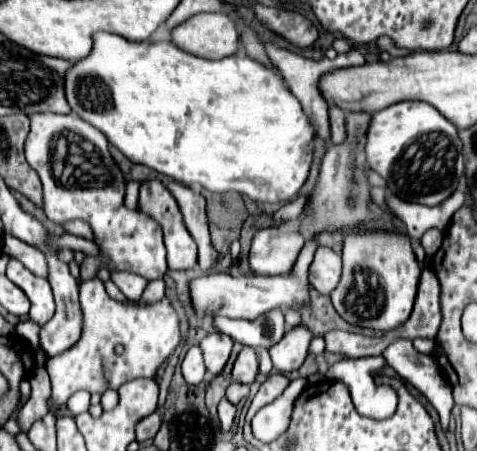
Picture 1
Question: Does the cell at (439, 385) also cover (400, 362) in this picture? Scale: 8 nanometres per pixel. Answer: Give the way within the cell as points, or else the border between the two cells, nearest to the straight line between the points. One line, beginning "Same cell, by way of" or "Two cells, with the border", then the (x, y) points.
Same cell, by way of (419, 377)

